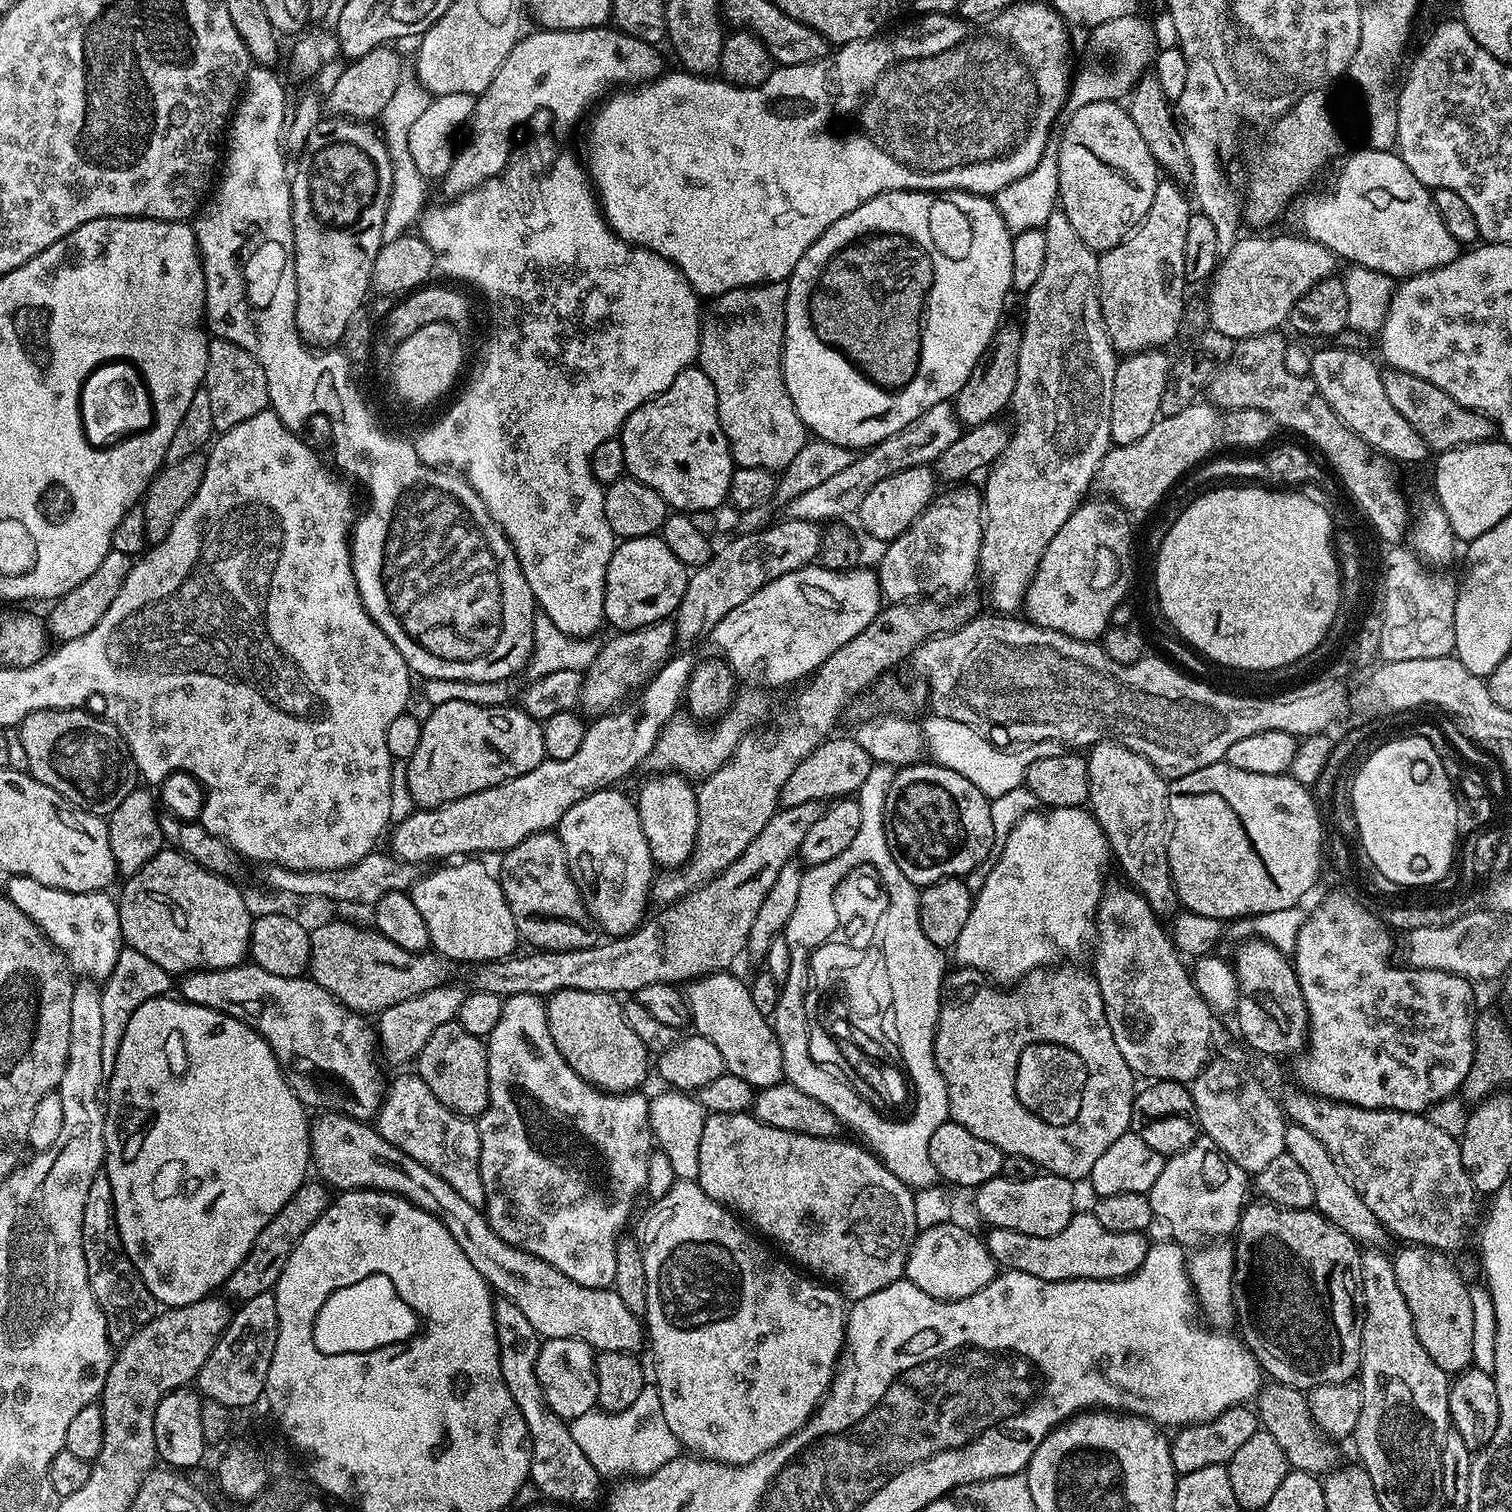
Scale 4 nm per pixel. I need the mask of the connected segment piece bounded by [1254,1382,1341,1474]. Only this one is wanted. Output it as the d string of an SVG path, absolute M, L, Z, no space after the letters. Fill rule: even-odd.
M1275 1382L1265 1383L1254 1397L1254 1411L1263 1431L1271 1434L1274 1442L1282 1446L1289 1465L1295 1471L1327 1474L1341 1463L1340 1452L1336 1449L1339 1447L1314 1422L1308 1397L1301 1389Z

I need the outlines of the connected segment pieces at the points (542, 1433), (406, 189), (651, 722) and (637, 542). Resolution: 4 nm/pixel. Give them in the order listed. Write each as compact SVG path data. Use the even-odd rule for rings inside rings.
M500 1298L492 1305L494 1314L494 1330L498 1338L498 1354L502 1378L506 1382L506 1390L510 1390L510 1398L514 1398L514 1406L522 1414L528 1431L528 1447L530 1449L531 1487L541 1492L545 1501L571 1506L571 1504L592 1504L599 1501L602 1477L594 1466L590 1466L590 1458L578 1450L578 1442L574 1442L571 1427L560 1416L550 1410L542 1388L538 1382L536 1363L542 1338L526 1322L526 1314L514 1306L514 1302Z
M415 78L401 79L398 90L394 90L394 98L386 106L382 117L382 135L384 145L388 148L392 163L392 189L390 202L386 206L386 222L382 222L382 238L384 243L394 242L394 238L409 235L417 227L418 221L429 203L426 181L418 174L414 166L414 158L410 158L410 126L414 126L416 119L426 110L430 94ZM409 79L409 80L408 80ZM428 200L428 201L427 201Z
M673 655L657 670L655 676L639 689L635 699L628 702L633 704L625 703L604 716L597 716L585 727L582 747L572 757L561 760L546 758L541 764L534 766L534 770L518 778L510 778L498 786L466 794L466 798L458 798L440 808L420 808L410 813L404 821L391 829L391 855L405 863L422 864L426 860L444 862L449 858L468 858L473 854L480 854L476 852L503 854L508 849L518 846L522 838L530 838L530 834L555 829L562 814L566 814L566 810L570 810L574 802L582 802L582 798L603 788L619 785L619 780L626 779L639 764L643 765L647 761L650 750L654 750L654 742L658 742L658 734L681 711L682 701L688 691L688 677L692 675L693 667L694 660L690 657Z
M643 536L620 540L612 552L606 570L606 586L604 587L604 618L609 625L613 624L620 632L633 632L636 628L645 628L651 624L659 624L675 613L682 602L688 585L689 569L684 567L678 558L674 558L670 546L659 536Z

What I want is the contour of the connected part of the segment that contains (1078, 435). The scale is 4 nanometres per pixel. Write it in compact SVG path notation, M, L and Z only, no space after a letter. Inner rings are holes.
M1059 210L1052 212L1050 218L1044 223L1044 233L1046 234L1046 263L1042 269L1042 275L1039 276L1038 282L1023 297L1024 300L1024 324L1022 323L1022 346L1018 354L1018 382L1014 386L1010 413L1016 419L1016 429L1011 429L1008 437L1006 450L995 462L991 468L987 469L986 477L988 481L982 487L982 499L984 502L984 529L982 530L982 546L980 547L980 563L978 565L979 573L988 579L988 600L993 604L995 611L1000 614L1016 614L1024 607L1024 595L1038 570L1038 562L1050 546L1050 538L1062 530L1062 522L1070 518L1072 511L1080 507L1083 494L1087 488L1093 485L1096 471L1102 462L1102 458L1107 454L1108 449L1113 447L1112 435L1110 434L1110 398L1114 398L1114 374L1118 363L1118 353L1112 346L1112 339L1108 337L1108 331L1104 328L1104 319L1102 318L1102 306L1100 305L1100 279L1098 278L1098 256L1093 252L1082 238L1078 238L1074 226L1070 226L1070 218ZM1003 576L1009 576L1010 579L1016 580L1016 585L1000 584Z

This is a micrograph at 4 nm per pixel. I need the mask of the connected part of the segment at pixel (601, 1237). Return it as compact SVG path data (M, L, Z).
M518 994L517 996L509 996L504 1000L504 1009L502 1010L502 1018L498 1018L498 1026L494 1026L492 1033L487 1036L486 1043L488 1045L488 1109L478 1118L478 1127L480 1130L480 1169L482 1170L482 1186L486 1190L486 1198L484 1199L483 1213L488 1218L488 1225L494 1230L494 1234L498 1234L498 1238L502 1238L502 1242L506 1242L510 1246L514 1246L523 1252L529 1252L531 1256L536 1256L542 1262L546 1262L550 1266L554 1266L554 1270L558 1270L562 1274L566 1274L566 1278L570 1278L570 1282L578 1282L578 1286L583 1288L612 1288L614 1282L614 1254L616 1253L616 1242L620 1239L624 1228L628 1224L628 1219L632 1216L632 1203L636 1200L636 1195L644 1188L644 1183L648 1180L648 1163L652 1160L652 1150L654 1151L654 1139L650 1122L648 1121L648 1103L649 1097L643 1096L643 1091L634 1092L602 1092L599 1088L595 1088L590 1082L586 1082L578 1074L574 1074L572 1067L566 1062L566 1058L562 1058L562 1054L558 1050L558 1046L554 1046L554 1038L550 1038L550 1026L548 1025L548 1009L545 1001L535 994Z

